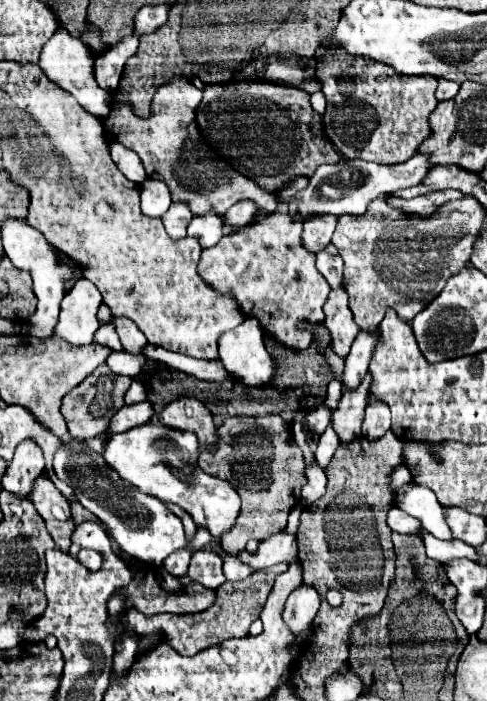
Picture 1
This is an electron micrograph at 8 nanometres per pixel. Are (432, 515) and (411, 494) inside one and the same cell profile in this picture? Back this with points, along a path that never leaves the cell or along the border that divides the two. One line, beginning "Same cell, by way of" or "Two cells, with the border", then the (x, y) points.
Same cell, by way of (423, 503)

